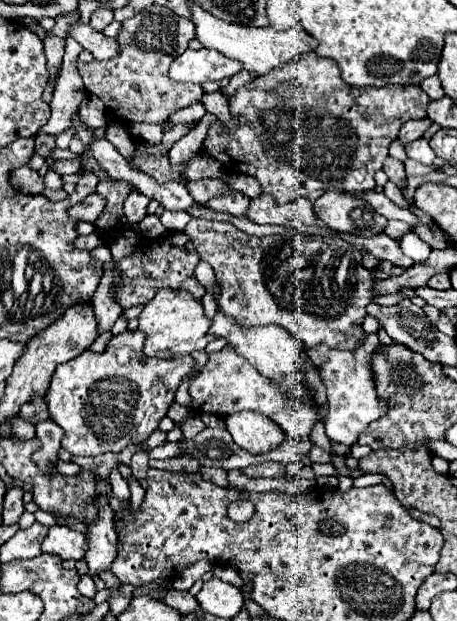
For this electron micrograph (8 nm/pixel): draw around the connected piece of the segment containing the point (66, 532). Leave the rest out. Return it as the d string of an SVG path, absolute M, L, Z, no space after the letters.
M54 525L50 527L44 543L42 543L44 553L60 555L62 559L82 559L86 553L86 537L84 533L78 533L66 525Z

